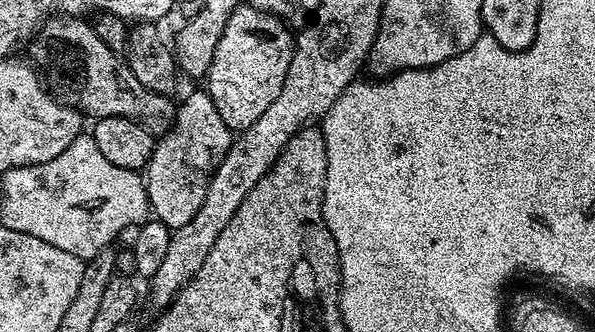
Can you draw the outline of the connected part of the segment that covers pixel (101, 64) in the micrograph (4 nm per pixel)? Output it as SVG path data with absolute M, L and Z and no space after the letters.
M59 16L57 19L50 19L45 22L37 30L28 41L28 48L30 47L30 57L29 60L33 62L35 66L40 70L41 76L44 78L45 84L49 86L52 90L54 97L58 101L65 103L69 106L73 106L75 109L81 111L83 114L88 115L91 113L91 118L97 119L99 117L123 117L124 119L133 119L136 123L140 123L140 127L144 127L150 133L155 135L161 135L169 131L171 125L174 122L174 113L175 113L175 102L171 100L169 96L164 94L157 94L156 91L149 90L148 87L144 87L142 83L136 79L135 75L132 75L132 71L129 70L129 67L126 65L125 60L117 52L114 52L109 49L108 44L104 43L102 39L95 36L95 26L93 24L86 22L88 20L83 19L81 16Z

